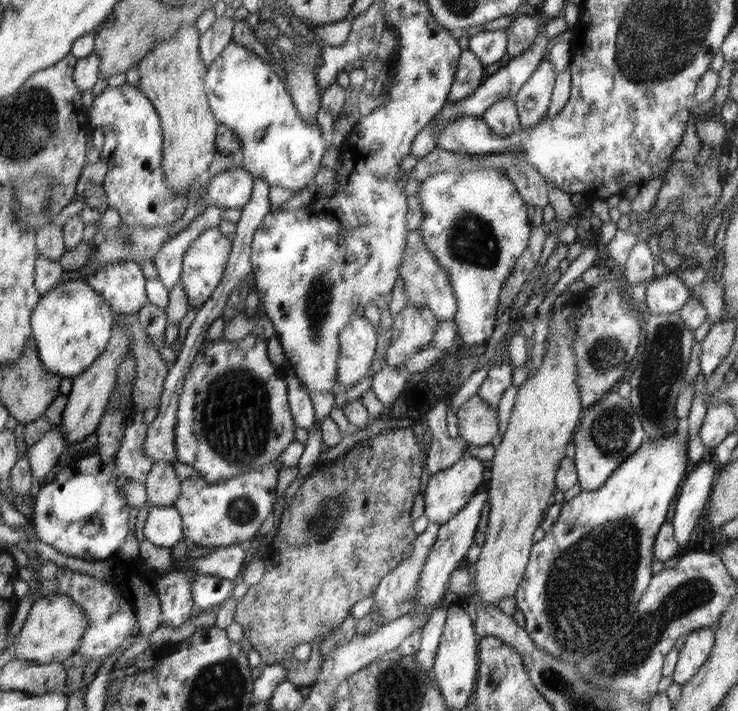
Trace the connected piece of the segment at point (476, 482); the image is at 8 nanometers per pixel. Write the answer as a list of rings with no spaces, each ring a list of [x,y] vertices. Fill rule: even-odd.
[[[466,452],[451,468],[432,476],[428,481],[428,488],[423,492],[425,502],[424,514],[429,518],[429,522],[436,522],[441,525],[454,518],[456,514],[459,514],[468,502],[476,496],[474,490],[484,486],[484,482],[486,482],[484,470],[486,470],[484,462]]]

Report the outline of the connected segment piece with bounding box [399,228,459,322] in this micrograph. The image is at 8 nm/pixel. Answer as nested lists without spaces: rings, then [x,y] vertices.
[[[419,228],[410,231],[407,243],[402,264],[399,267],[400,278],[404,282],[404,294],[408,299],[407,304],[418,306],[418,308],[426,307],[428,310],[432,310],[432,314],[435,314],[435,318],[439,321],[452,322],[456,311],[459,310],[459,301],[456,300],[455,290],[452,288],[452,280],[447,274],[447,270],[436,261],[424,244]]]

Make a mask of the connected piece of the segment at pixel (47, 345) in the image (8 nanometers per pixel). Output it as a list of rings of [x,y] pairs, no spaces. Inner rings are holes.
[[[81,279],[62,280],[39,301],[36,320],[31,320],[31,337],[39,349],[43,368],[58,376],[74,379],[88,370],[107,350],[111,333],[114,331],[114,310],[101,293]]]

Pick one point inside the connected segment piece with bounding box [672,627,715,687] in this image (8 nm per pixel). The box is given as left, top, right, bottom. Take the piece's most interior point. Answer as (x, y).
(694, 653)

